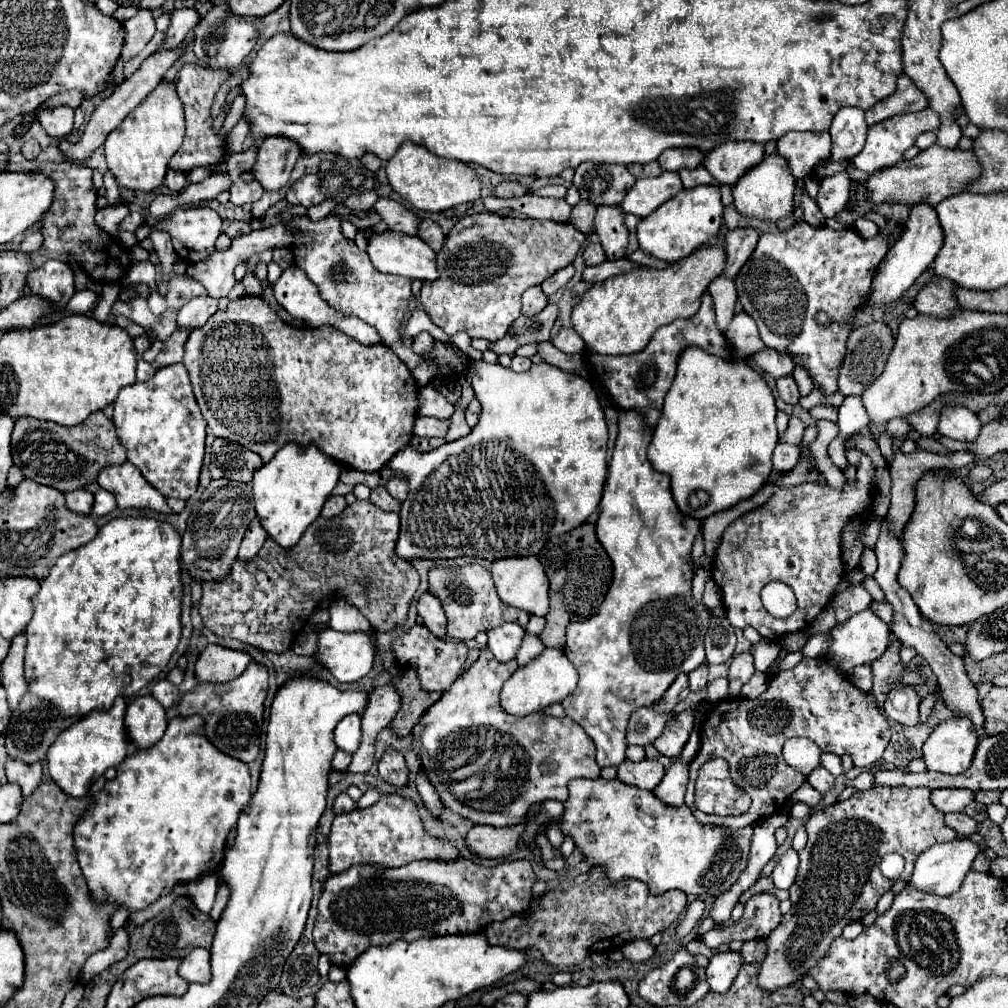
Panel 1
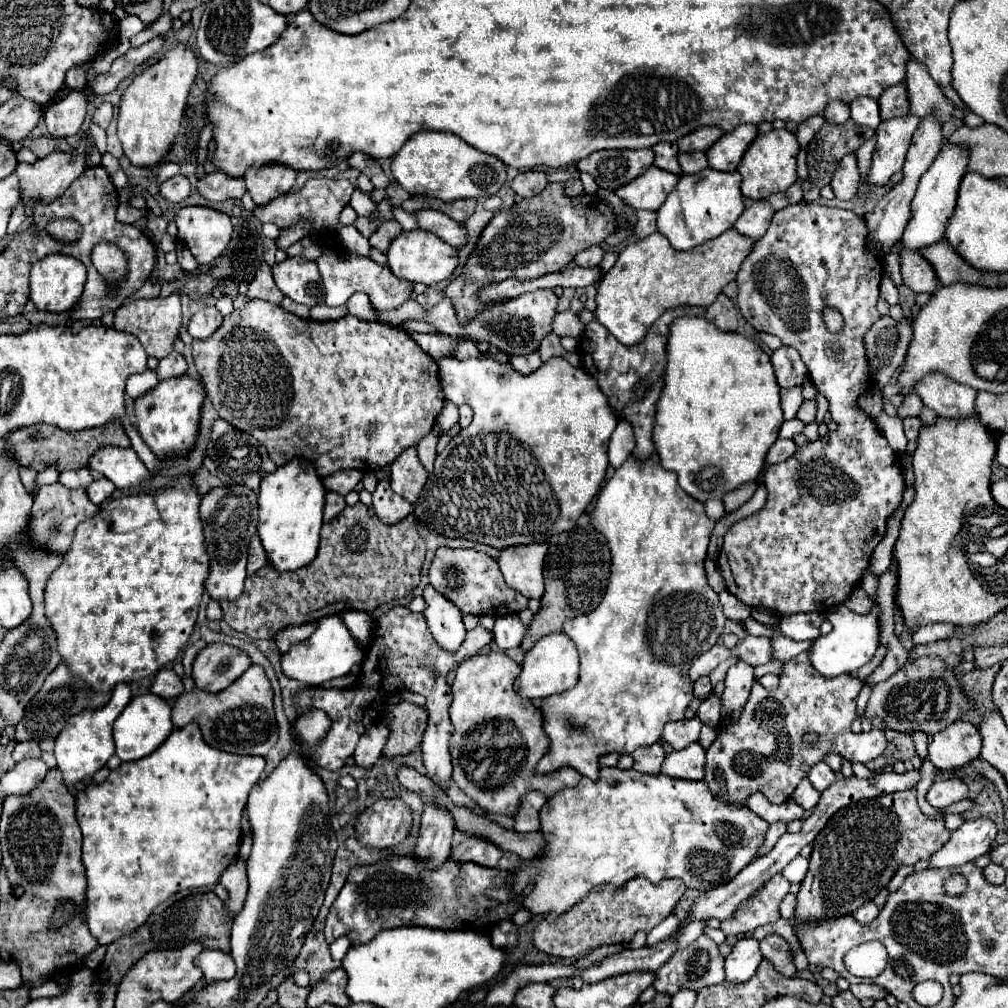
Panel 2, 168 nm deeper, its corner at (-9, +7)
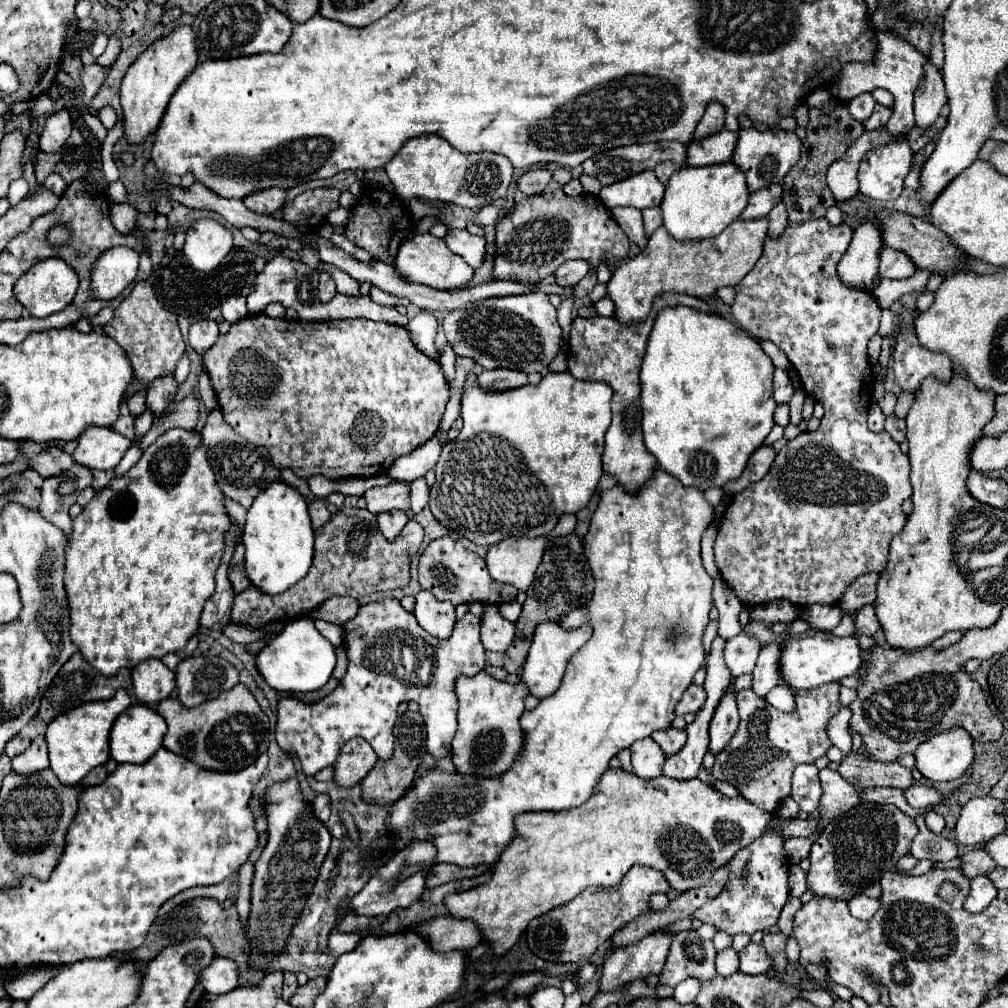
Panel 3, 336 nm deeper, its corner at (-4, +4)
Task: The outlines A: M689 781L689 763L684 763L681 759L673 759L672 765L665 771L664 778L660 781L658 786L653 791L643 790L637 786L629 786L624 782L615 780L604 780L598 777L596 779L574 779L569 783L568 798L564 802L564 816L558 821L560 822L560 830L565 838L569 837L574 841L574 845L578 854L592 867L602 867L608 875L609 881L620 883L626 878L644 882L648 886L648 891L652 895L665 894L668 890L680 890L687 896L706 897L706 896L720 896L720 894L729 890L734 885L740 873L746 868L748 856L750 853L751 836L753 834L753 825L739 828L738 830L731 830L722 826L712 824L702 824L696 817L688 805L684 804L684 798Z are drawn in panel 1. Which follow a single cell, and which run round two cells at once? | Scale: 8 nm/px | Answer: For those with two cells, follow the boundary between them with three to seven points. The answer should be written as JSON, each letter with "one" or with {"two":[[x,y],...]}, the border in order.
{"A":{"two":[[653,790],[666,804],[679,805],[683,803]]}}

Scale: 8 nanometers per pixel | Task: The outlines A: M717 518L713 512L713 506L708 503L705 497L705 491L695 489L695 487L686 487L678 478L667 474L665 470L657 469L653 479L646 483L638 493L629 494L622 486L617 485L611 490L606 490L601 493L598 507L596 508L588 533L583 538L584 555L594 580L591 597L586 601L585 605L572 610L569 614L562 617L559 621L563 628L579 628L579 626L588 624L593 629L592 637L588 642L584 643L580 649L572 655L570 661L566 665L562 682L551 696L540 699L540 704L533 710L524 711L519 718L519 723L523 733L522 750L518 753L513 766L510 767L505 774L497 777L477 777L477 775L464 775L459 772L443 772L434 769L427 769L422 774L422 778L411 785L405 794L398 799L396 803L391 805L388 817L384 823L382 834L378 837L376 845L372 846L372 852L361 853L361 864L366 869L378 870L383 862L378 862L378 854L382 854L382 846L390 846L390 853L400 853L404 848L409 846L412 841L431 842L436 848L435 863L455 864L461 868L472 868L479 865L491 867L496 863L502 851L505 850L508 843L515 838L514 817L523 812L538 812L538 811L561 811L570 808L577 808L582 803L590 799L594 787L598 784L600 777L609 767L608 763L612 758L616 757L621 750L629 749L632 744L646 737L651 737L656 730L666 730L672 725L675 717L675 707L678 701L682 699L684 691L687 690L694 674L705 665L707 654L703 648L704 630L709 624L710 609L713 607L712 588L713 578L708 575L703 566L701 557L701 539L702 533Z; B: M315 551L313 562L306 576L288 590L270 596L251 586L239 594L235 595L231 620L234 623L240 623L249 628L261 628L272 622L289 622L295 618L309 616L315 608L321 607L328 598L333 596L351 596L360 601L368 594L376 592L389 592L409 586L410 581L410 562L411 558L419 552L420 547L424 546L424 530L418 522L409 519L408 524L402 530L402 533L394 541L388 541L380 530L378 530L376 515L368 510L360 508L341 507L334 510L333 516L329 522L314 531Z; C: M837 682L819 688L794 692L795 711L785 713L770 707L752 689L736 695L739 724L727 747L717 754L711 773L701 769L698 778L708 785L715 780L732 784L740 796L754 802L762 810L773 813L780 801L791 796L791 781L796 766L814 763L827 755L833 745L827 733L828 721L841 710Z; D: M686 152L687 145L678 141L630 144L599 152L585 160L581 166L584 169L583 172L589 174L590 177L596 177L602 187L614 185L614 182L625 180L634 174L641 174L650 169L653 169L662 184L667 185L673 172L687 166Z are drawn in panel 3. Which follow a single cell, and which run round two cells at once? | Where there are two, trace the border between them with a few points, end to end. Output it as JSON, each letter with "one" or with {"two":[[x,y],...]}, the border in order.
{"A":"one","B":"one","C":"one","D":{"two":[[683,166],[675,161],[664,160],[652,168]]}}

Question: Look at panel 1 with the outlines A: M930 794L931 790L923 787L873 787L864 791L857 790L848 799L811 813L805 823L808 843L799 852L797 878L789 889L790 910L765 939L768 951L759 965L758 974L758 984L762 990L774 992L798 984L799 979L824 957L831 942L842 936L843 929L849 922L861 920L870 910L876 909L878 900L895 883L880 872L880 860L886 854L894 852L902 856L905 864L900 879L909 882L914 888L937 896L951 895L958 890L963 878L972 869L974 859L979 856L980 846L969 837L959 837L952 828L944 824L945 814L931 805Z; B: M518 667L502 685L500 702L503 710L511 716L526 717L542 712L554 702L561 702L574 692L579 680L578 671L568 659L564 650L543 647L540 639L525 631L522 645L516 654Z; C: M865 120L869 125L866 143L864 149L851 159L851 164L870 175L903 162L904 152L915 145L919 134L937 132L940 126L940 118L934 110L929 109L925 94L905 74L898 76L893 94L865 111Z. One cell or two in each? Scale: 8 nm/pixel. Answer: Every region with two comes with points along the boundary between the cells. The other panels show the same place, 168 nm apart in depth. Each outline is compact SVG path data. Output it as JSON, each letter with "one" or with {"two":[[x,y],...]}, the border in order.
{"A":{"two":[[958,837],[953,840],[936,842],[930,845],[915,860],[908,881]]},"B":{"two":[[544,647],[532,659],[518,666]]},"C":{"two":[[928,108],[896,114],[869,126]]}}

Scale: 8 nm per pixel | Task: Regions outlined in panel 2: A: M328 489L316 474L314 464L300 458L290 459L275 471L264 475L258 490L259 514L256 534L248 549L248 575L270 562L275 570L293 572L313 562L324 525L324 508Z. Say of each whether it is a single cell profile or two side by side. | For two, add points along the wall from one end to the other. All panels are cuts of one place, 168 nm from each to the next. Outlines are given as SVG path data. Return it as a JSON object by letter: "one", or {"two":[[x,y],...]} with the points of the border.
{"A":{"two":[[258,534],[263,548],[268,561]]}}

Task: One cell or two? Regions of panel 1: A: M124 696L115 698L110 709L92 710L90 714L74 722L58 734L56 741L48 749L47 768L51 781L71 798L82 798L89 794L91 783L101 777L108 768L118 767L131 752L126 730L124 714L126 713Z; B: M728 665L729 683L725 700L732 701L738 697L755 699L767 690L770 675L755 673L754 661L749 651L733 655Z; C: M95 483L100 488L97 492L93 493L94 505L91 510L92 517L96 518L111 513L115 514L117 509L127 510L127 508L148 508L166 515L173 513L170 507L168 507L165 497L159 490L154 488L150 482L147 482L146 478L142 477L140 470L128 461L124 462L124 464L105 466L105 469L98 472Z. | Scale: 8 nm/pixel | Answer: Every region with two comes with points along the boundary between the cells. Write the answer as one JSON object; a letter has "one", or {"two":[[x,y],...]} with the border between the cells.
{"A":"one","B":{"two":[[754,672],[740,689],[741,696]]},"C":{"two":[[100,488],[106,489],[113,495],[117,508]]}}

